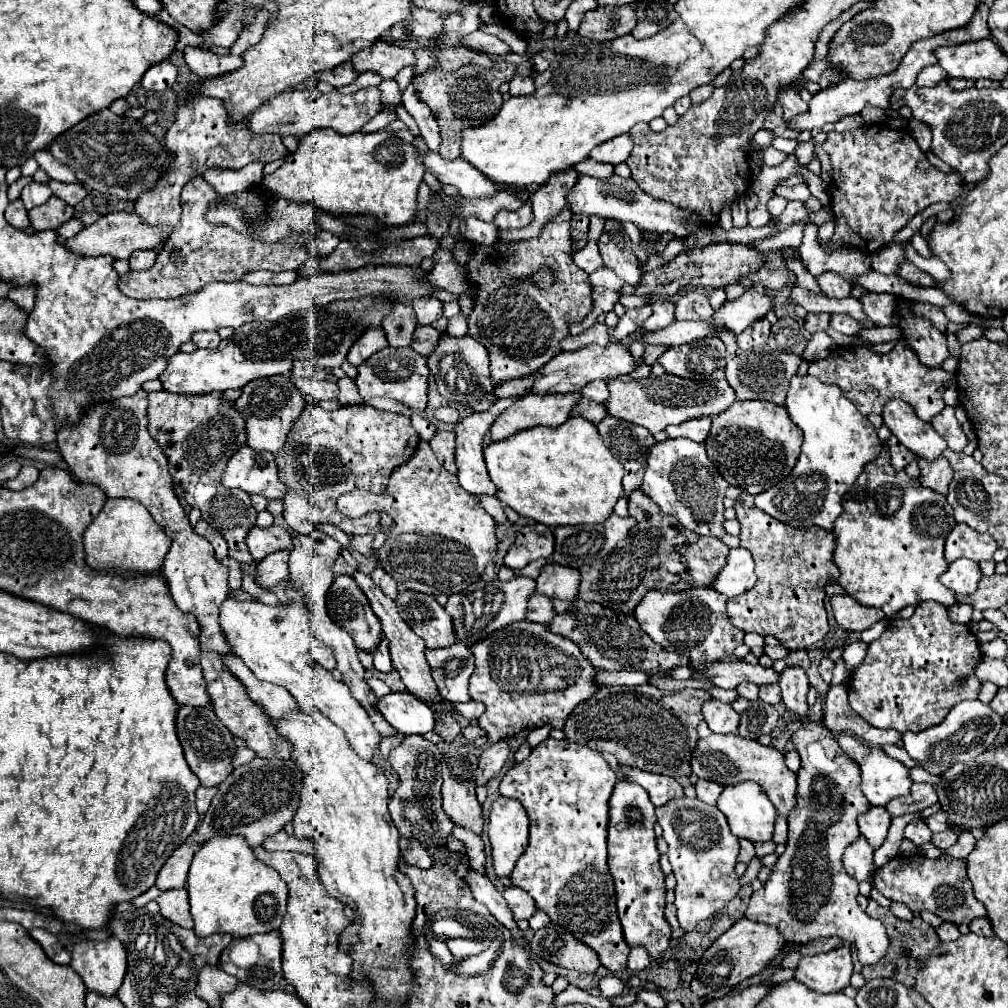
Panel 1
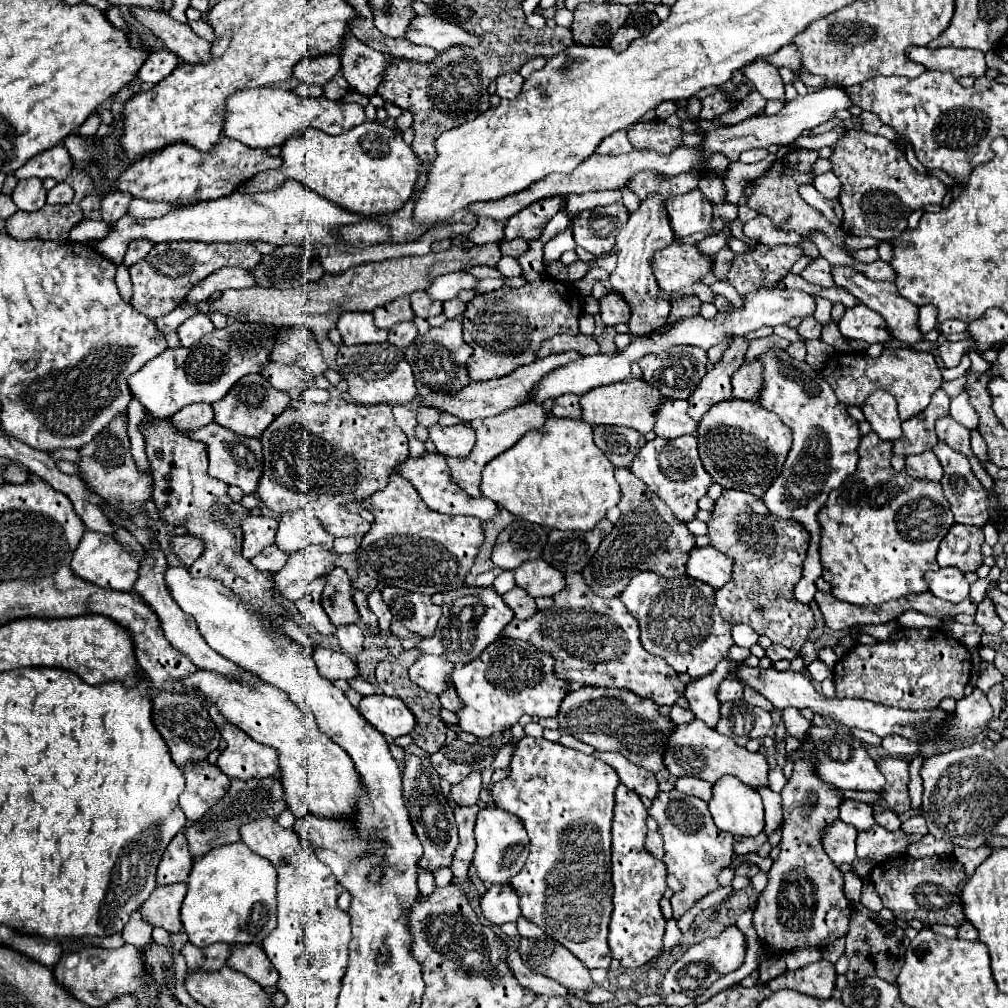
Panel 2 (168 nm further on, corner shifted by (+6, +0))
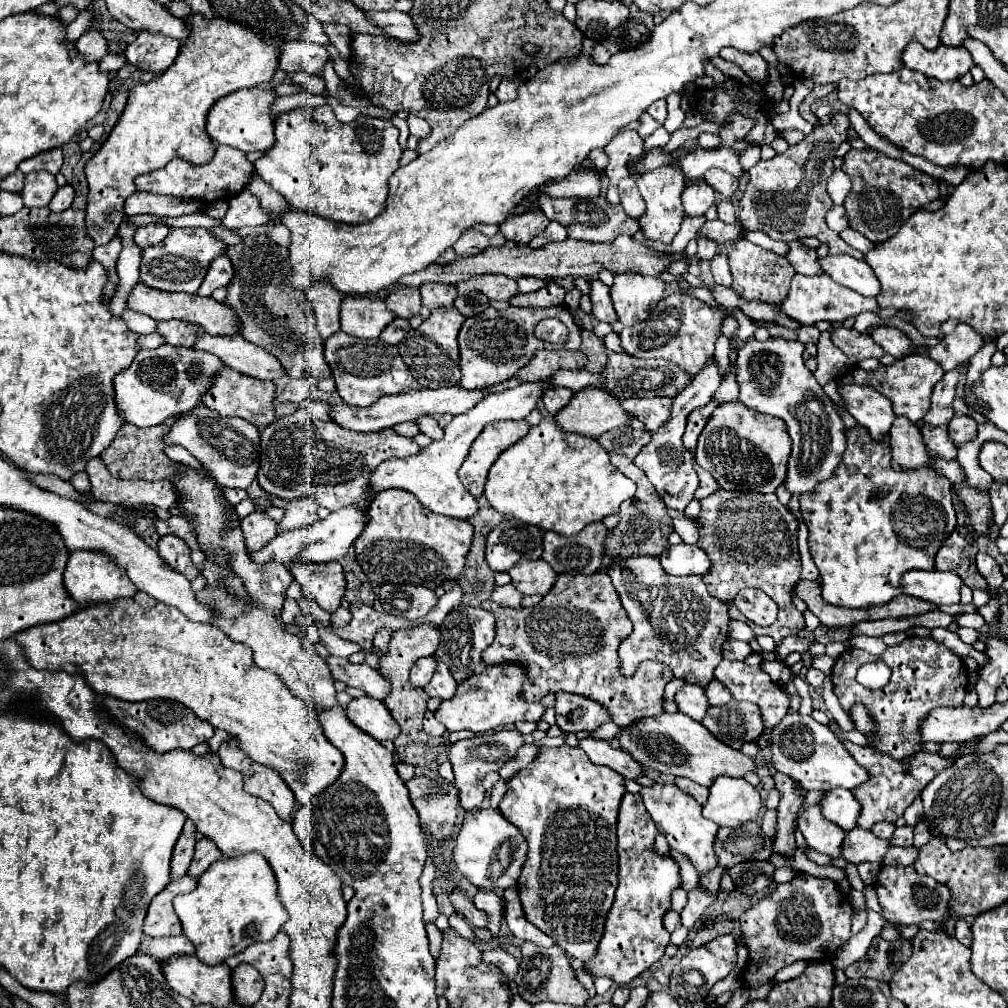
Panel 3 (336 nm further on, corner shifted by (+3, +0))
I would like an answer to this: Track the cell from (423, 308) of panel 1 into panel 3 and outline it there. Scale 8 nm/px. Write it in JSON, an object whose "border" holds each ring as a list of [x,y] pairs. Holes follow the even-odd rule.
{"border":[[[424,284],[420,286],[422,306],[428,310],[436,308],[452,308],[456,300],[456,288],[452,284]]]}

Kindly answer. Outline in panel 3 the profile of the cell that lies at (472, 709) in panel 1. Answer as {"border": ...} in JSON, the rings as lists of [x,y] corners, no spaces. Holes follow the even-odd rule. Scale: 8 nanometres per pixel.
{"border":[[[438,662],[438,668],[430,680],[430,684],[424,688],[430,697],[438,697],[440,700],[448,700],[454,696],[456,692],[456,680],[452,678],[452,672],[442,664]]]}

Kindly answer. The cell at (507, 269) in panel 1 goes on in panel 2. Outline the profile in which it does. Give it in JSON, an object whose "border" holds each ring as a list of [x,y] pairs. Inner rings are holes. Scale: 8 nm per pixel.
{"border":[[[539,278],[537,284],[525,284],[519,290],[495,290],[489,294],[477,296],[473,302],[469,302],[467,312],[463,314],[463,340],[473,348],[473,356],[467,362],[469,378],[483,382],[493,378],[503,378],[505,374],[511,374],[519,366],[525,366],[533,362],[533,354],[537,354],[537,346],[541,346],[543,340],[555,336],[555,334],[577,334],[579,332],[579,316],[583,308],[579,302],[579,296],[571,292],[563,282]]]}

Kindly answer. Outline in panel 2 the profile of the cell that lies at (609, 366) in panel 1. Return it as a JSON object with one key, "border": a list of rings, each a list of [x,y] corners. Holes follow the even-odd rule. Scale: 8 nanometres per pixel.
{"border":[[[559,354],[559,356],[549,356],[549,358],[541,358],[541,362],[531,362],[527,366],[517,368],[513,374],[505,376],[505,378],[495,378],[495,380],[487,380],[487,382],[469,382],[469,386],[461,388],[455,394],[441,394],[441,392],[431,392],[427,394],[421,402],[427,408],[437,408],[441,412],[449,412],[453,416],[457,416],[463,422],[473,422],[473,420],[483,420],[487,416],[497,416],[513,406],[519,406],[523,402],[529,400],[531,396],[531,388],[553,368],[573,362],[577,360],[577,354]]]}

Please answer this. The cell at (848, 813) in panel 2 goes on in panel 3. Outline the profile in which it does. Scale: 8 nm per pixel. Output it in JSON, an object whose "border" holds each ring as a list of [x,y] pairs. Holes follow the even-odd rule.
{"border":[[[844,788],[830,790],[826,798],[820,802],[820,806],[822,806],[822,814],[830,822],[844,828],[846,832],[852,830],[860,818],[860,802],[856,802],[854,794]]]}

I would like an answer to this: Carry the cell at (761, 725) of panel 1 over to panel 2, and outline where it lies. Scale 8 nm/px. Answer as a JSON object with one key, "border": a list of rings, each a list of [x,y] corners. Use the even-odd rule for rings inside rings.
{"border":[[[745,700],[737,702],[723,702],[721,704],[721,720],[717,722],[715,730],[719,734],[729,736],[735,740],[739,746],[745,746],[749,740],[761,740],[771,728],[771,714],[757,708],[749,706]]]}

